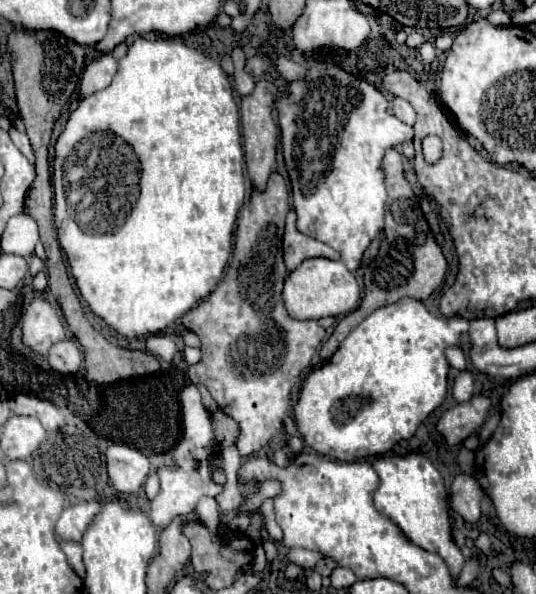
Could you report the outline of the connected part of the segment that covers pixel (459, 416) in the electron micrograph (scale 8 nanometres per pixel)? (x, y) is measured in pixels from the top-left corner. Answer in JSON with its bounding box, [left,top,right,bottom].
[438,395,492,445]

